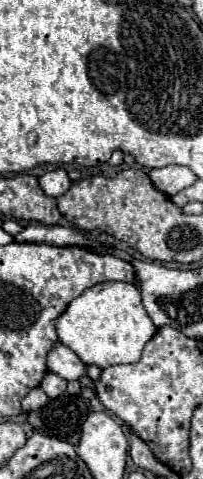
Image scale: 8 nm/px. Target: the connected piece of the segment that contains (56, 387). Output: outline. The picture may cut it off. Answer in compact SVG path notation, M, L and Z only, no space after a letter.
M47 373L45 379L41 381L41 389L43 389L51 399L63 395L63 393L65 393L65 387L67 387L67 381L61 379L61 377L55 375L55 373Z

